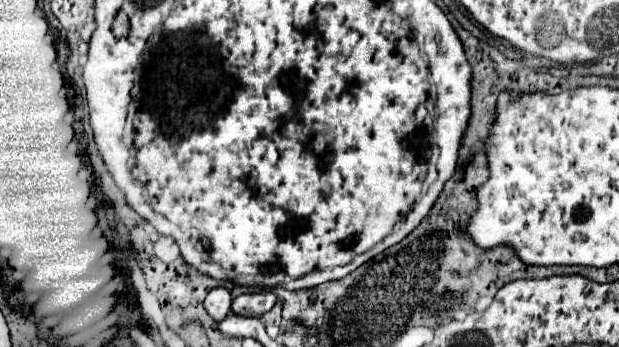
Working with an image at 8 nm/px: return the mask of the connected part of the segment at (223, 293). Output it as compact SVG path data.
M224 287L212 289L204 299L204 309L214 321L222 321L230 313L230 305L232 305L232 295Z

